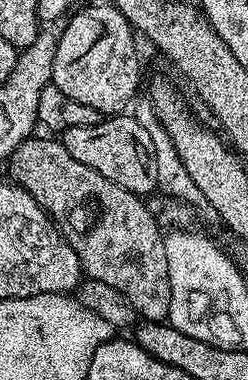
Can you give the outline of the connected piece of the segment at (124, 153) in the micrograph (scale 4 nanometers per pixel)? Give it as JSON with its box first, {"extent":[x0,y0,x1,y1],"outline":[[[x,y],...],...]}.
{"extent":[59,114,158,197],"outline":[[[132,114],[102,117],[99,125],[67,129],[60,132],[59,138],[75,161],[87,165],[87,169],[95,169],[95,173],[107,177],[107,181],[115,181],[115,185],[142,197],[149,197],[152,191],[158,190],[157,158],[151,133],[147,133],[147,129],[143,129],[143,125]]]}

